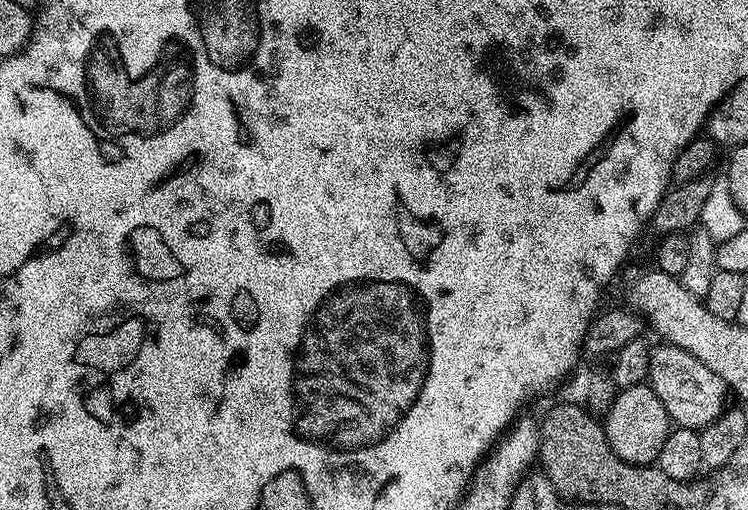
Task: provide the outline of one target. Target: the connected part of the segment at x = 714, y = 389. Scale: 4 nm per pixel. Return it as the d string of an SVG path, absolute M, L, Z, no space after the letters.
M661 343L652 348L652 361L648 371L647 383L662 398L666 414L673 425L681 428L701 430L714 423L726 411L724 399L730 396L730 389L722 378L708 369L694 356L674 344Z

